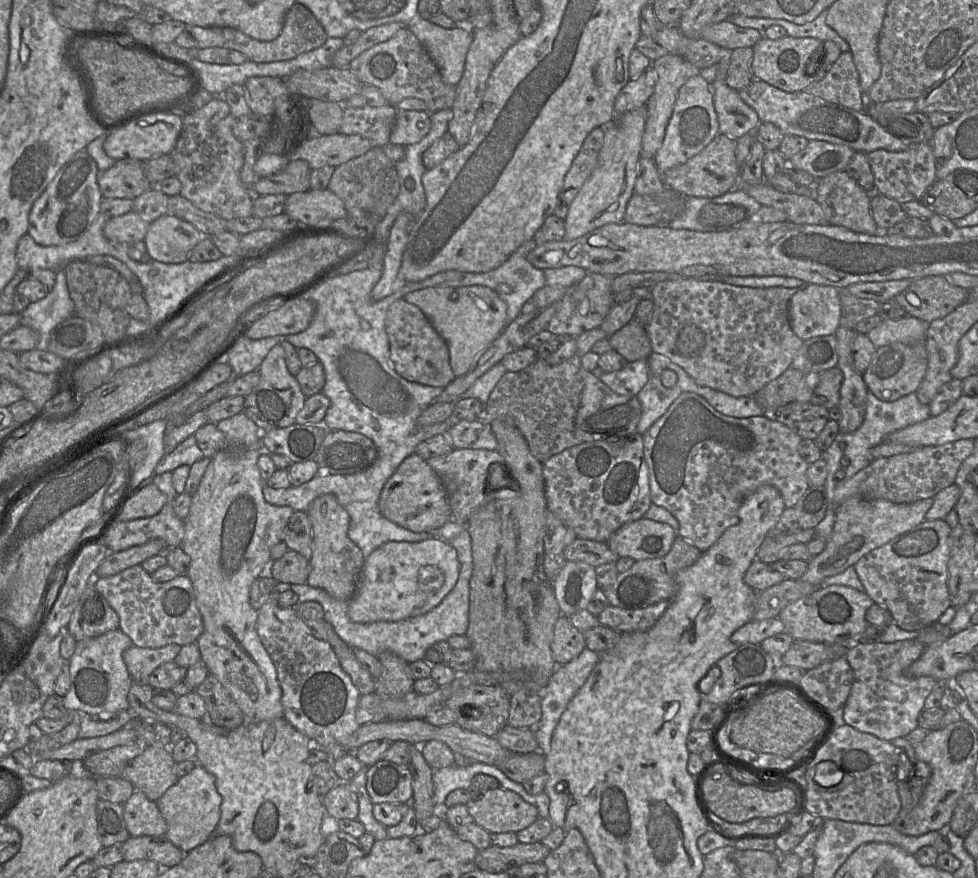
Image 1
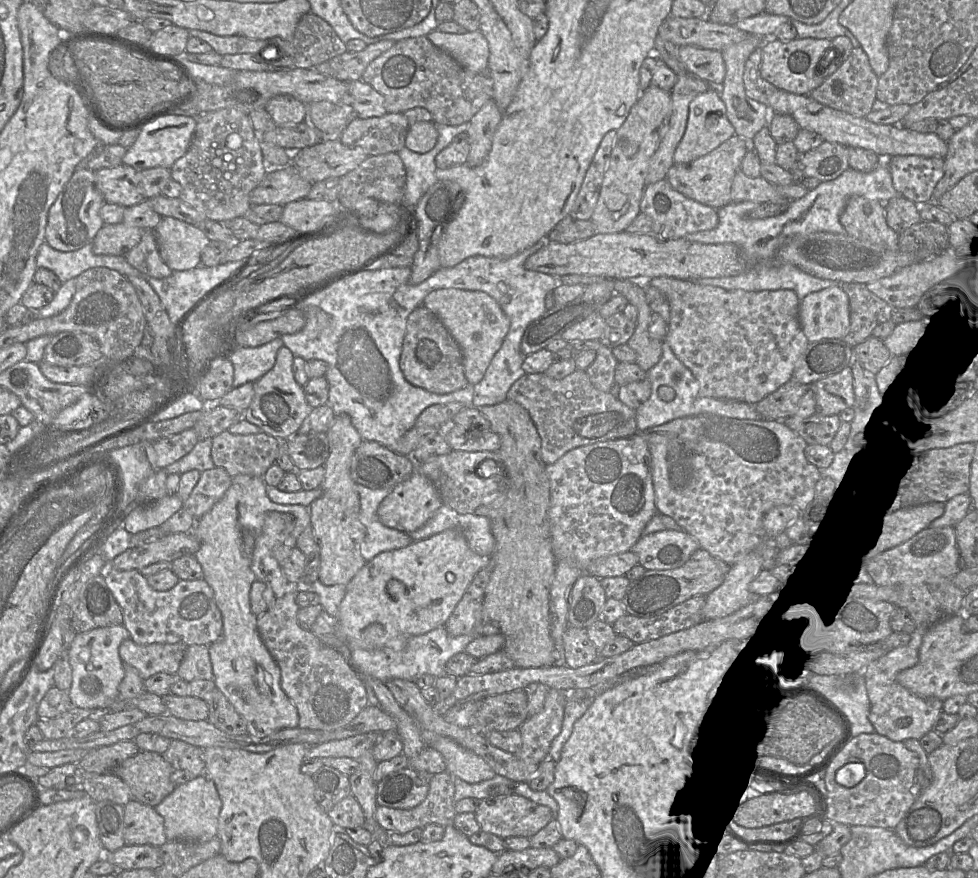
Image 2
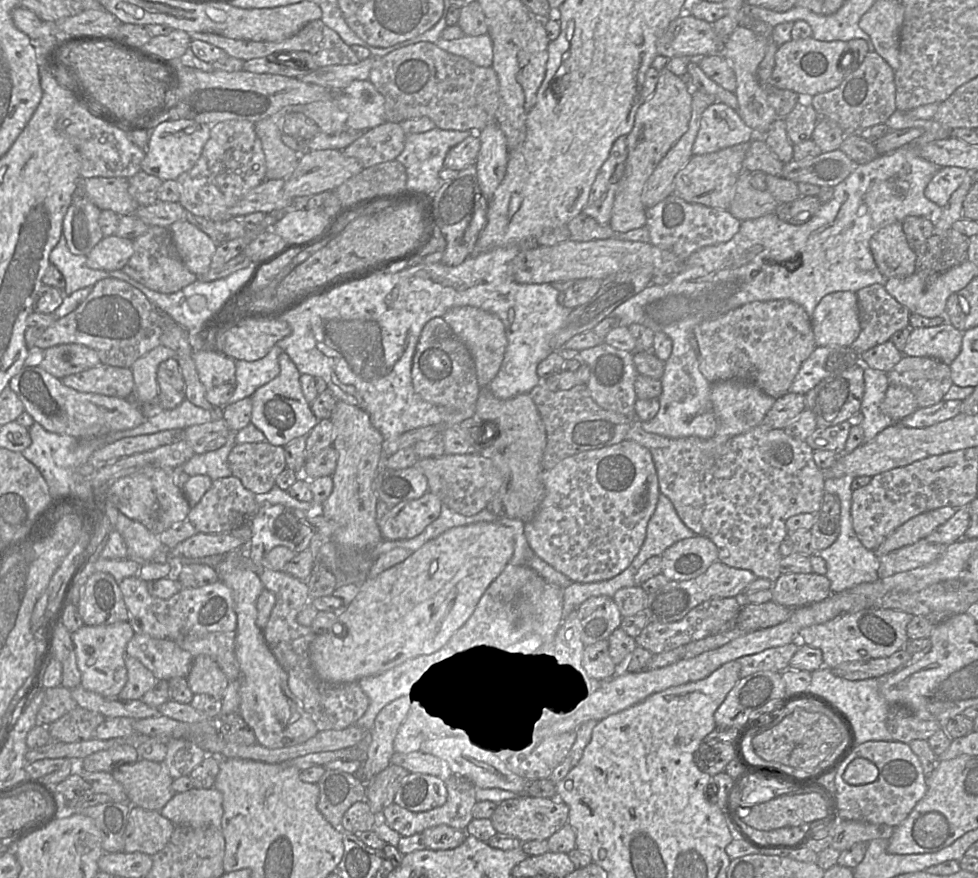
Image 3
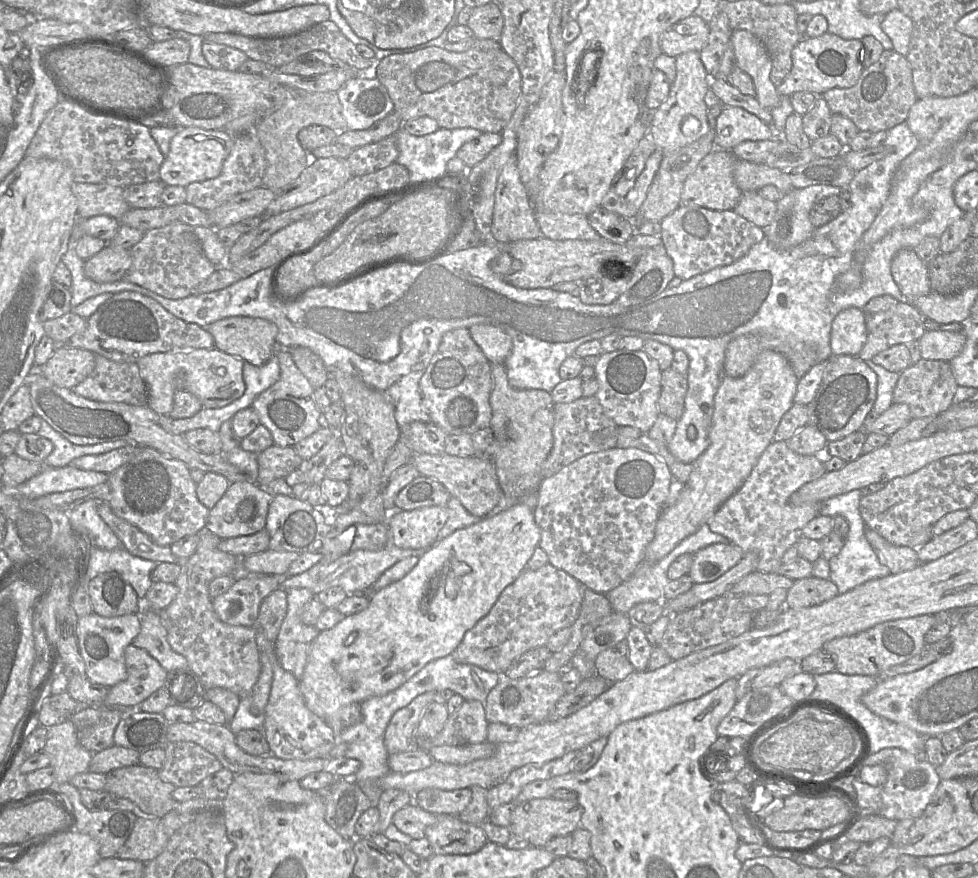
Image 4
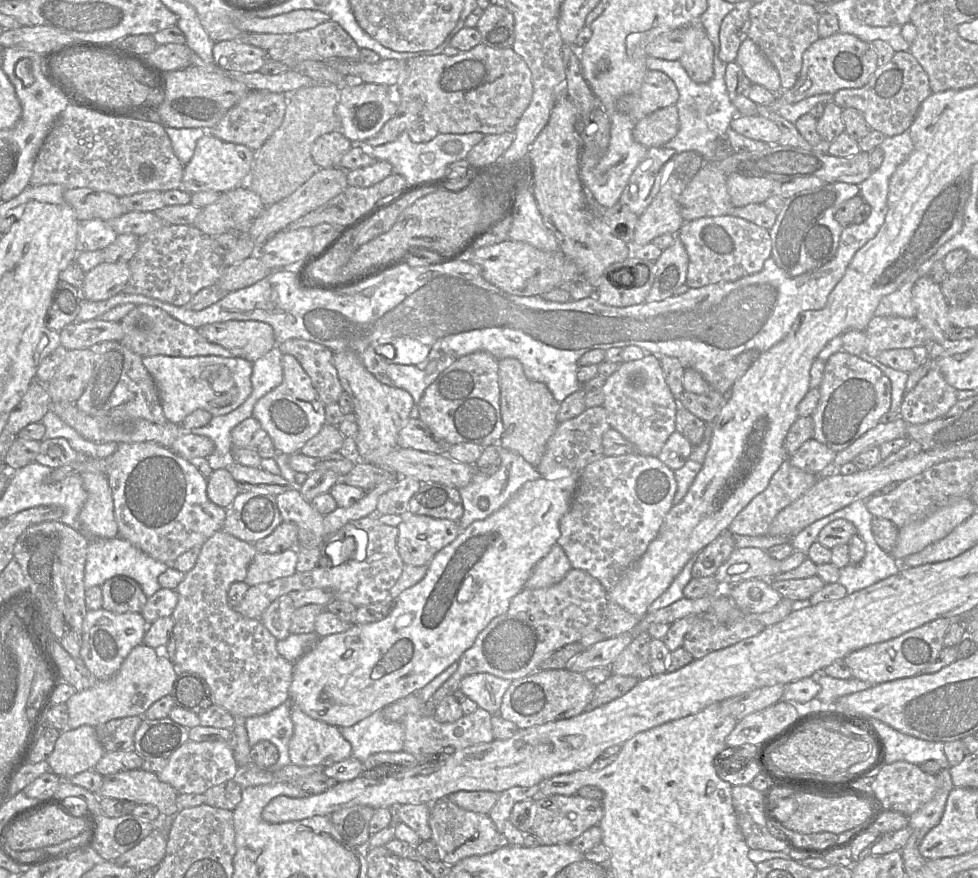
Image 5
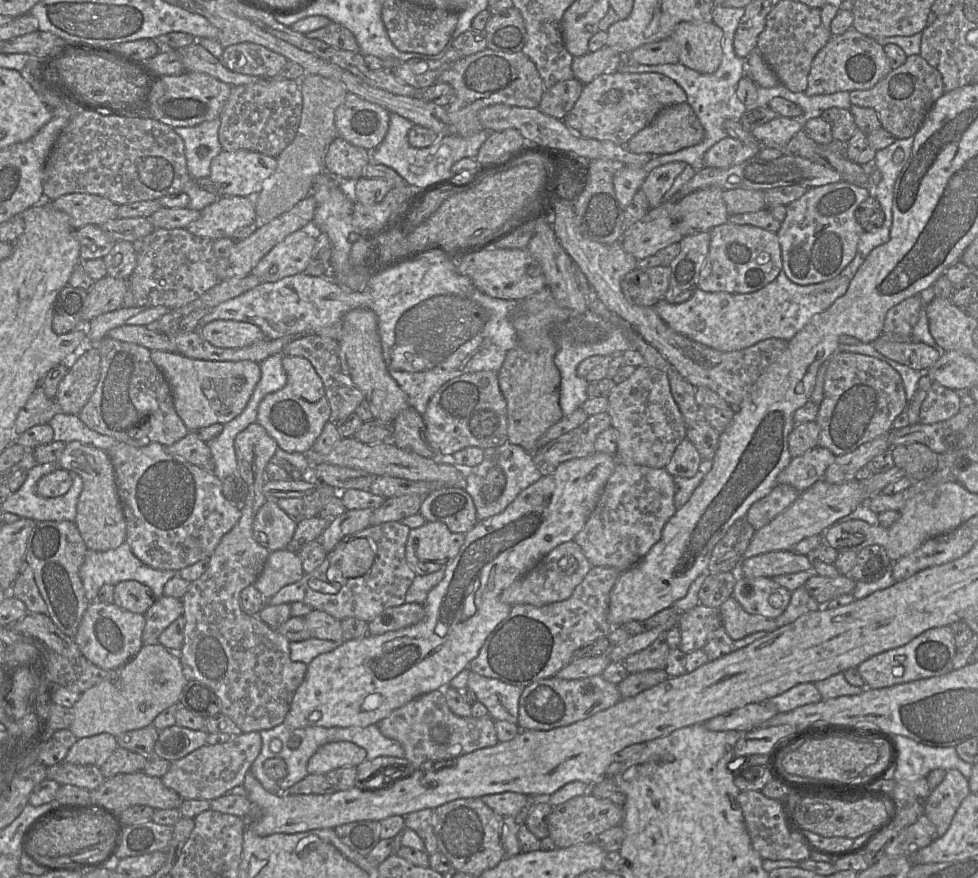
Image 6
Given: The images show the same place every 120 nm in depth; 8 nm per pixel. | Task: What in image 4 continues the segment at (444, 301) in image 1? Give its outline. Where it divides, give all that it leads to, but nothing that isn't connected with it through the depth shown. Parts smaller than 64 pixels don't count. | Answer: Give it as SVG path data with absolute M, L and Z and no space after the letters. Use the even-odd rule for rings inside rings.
M487 324L473 325L468 331L491 365L505 364L512 350L512 341L508 334Z

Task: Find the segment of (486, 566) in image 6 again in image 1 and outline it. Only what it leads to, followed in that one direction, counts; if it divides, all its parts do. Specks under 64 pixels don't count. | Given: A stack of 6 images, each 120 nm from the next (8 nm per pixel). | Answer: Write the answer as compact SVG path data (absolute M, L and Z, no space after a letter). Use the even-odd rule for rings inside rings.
M444 540L393 541L375 549L363 564L355 594L348 602L353 622L396 622L426 614L454 588L460 573L457 551Z

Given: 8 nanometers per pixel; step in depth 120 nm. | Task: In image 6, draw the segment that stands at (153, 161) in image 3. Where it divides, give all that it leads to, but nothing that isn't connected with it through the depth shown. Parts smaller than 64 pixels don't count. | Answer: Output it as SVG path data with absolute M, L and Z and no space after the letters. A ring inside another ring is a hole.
M247 150L222 151L211 161L209 178L217 185L218 197L254 197L277 167L275 157Z

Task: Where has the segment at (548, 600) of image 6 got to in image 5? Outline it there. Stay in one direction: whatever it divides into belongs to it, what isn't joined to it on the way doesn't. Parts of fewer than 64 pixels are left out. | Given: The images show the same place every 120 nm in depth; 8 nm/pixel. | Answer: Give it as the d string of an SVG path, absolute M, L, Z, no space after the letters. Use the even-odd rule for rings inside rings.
M555 544L534 567L524 588L550 587L559 583L571 569L572 566L565 551L560 545Z

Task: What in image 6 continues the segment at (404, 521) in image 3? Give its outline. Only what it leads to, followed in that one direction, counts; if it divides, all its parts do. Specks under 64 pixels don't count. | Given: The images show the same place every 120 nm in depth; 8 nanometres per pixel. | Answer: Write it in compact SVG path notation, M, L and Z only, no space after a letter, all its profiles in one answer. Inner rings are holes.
M427 521L419 528L410 530L406 543L406 560L416 575L427 575L444 570L447 563L459 552L465 534L451 532L442 522Z

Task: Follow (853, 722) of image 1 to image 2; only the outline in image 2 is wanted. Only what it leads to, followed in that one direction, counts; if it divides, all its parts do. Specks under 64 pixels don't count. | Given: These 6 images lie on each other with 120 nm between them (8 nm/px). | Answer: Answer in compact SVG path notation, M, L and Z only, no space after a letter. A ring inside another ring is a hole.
M901 646L890 650L872 661L862 675L870 701L869 721L875 732L894 742L922 738L933 729L942 711L942 701L938 698L923 698L910 692L896 681L896 675L911 668L918 662L918 650Z

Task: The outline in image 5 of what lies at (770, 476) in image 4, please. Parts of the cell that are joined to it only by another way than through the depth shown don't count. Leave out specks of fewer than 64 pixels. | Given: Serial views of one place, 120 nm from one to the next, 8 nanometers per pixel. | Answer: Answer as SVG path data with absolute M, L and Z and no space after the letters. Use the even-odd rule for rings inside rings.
M787 458L772 476L767 488L755 496L750 503L738 513L728 526L727 531L736 535L766 535L775 516L808 491L816 483L818 478L819 476L815 474L793 466Z

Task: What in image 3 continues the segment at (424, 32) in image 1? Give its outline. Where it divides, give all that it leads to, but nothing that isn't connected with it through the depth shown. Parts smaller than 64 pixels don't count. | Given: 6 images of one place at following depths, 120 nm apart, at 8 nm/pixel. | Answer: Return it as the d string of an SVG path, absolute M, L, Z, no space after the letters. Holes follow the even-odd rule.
M488 34L464 35L453 40L445 40L441 37L435 44L449 53L468 59L477 66L490 67L492 65L493 42Z

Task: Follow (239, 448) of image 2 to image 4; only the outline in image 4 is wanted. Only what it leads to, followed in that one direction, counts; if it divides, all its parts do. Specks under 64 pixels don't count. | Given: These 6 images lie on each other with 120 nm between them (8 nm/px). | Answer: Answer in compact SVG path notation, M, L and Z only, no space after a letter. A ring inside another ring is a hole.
M272 445L257 454L258 473L255 483L261 488L269 487L278 478L299 469L304 460L295 452L293 447Z

